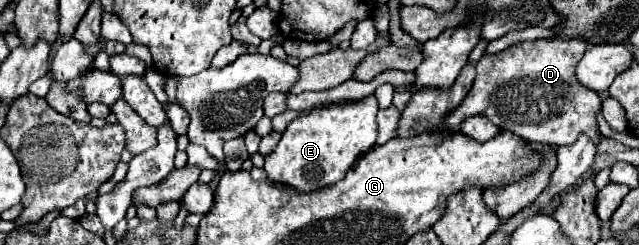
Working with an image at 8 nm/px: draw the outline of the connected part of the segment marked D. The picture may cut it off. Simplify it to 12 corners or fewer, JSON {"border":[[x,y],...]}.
{"border":[[582,40],[484,54],[450,112],[530,142],[600,142],[600,98],[578,86]]}

